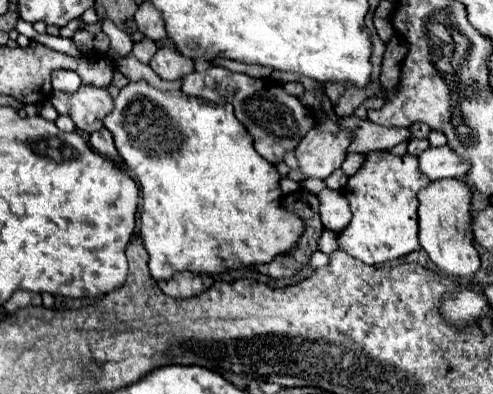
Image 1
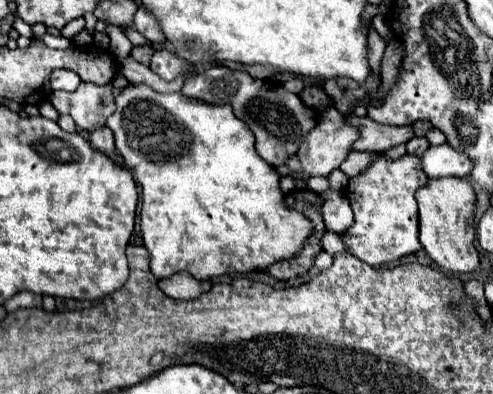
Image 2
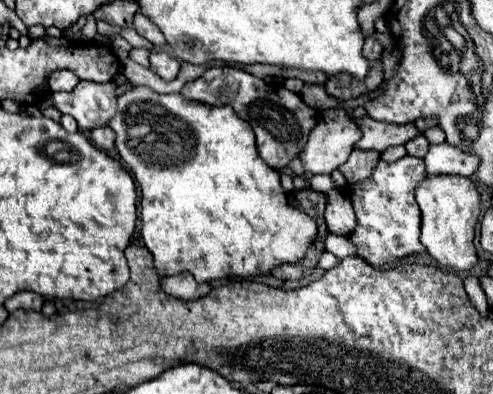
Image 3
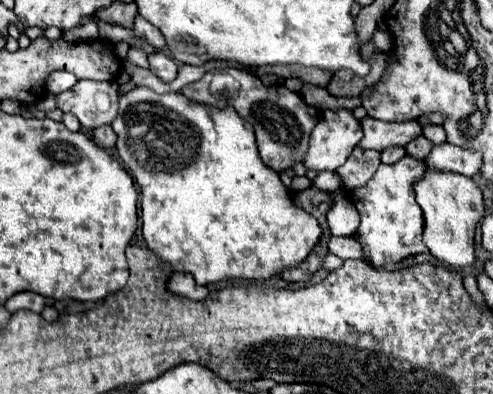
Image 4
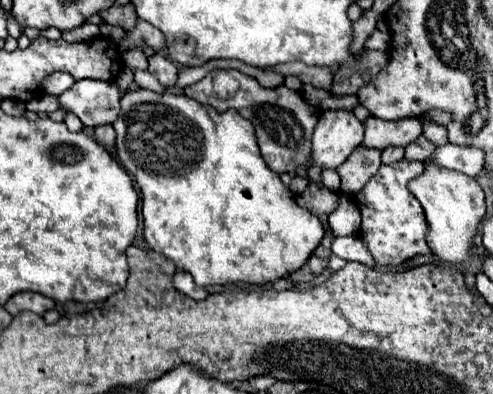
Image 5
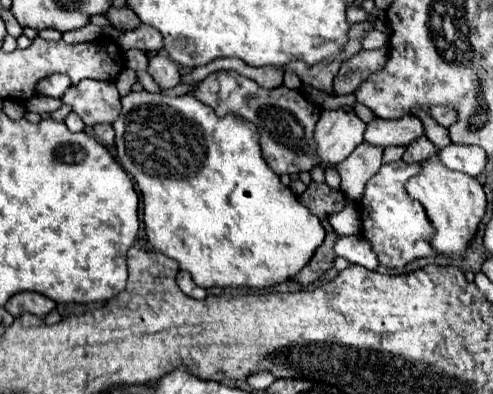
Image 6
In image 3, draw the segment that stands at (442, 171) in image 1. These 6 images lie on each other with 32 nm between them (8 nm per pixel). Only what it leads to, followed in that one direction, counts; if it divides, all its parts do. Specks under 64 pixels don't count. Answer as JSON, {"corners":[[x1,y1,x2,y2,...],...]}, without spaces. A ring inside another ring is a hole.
{"corners":[[450,144,430,146,428,154,424,156,426,174,440,176,440,174,456,174,456,176,470,176,476,170,476,158,452,148]]}

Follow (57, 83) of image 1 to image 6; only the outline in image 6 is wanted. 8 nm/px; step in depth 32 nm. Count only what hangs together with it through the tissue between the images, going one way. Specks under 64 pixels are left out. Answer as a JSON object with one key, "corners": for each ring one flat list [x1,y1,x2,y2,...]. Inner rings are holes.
{"corners":[[52,74,52,76,46,76,44,80,40,80,40,88,38,90,44,96,60,98,70,86,72,86,72,80,66,74]]}

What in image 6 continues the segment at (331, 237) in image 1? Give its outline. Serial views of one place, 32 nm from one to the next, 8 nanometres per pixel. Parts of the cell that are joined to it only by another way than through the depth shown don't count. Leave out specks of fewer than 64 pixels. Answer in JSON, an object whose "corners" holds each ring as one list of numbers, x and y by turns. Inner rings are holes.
{"corners":[[354,234,354,236,342,236,336,240,334,244,334,252,342,258,346,258,348,262,354,262,354,264,360,264,360,266,366,266,368,270,374,270,378,266,378,260,370,248,370,244]]}

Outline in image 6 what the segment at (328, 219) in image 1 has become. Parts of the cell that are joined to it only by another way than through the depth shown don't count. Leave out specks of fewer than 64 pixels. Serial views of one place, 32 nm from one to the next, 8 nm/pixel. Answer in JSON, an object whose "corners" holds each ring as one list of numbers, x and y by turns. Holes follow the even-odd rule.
{"corners":[[346,202,340,212,330,216,330,224,338,236,360,234,360,214,354,202]]}

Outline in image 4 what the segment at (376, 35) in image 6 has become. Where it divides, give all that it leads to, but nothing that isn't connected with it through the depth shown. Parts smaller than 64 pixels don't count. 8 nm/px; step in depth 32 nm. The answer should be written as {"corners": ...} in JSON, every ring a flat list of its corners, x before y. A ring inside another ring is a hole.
{"corners":[[374,32,372,42,374,42,374,46,378,46,382,52,390,52,390,50,392,50,392,38,390,38,390,34,386,34,386,32]]}

